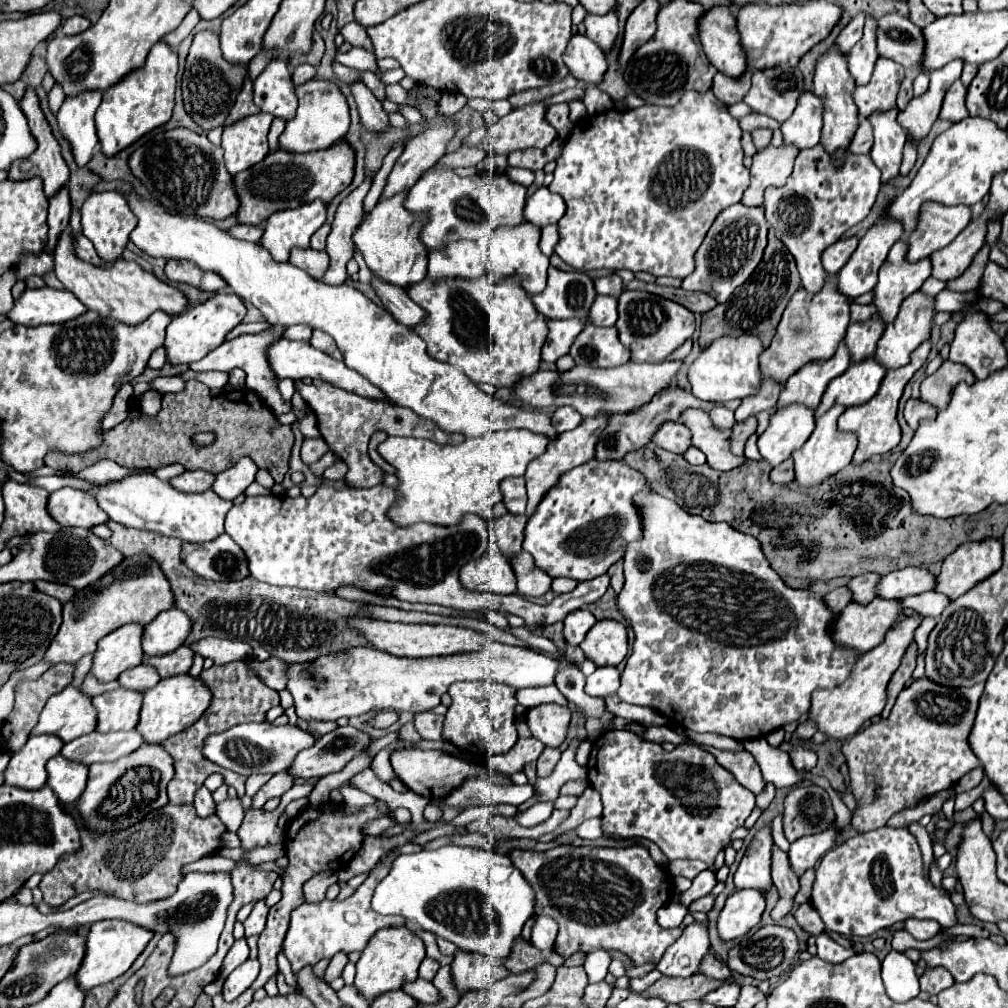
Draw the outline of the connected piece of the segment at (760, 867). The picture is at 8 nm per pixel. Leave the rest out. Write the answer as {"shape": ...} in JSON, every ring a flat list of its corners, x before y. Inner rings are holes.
{"shape":[[764,827,760,829,760,833,754,835,750,847,746,849,746,855,738,865,738,871,734,873,736,891,758,889,760,893,766,895,772,889,770,851,772,851,772,835,770,827]]}

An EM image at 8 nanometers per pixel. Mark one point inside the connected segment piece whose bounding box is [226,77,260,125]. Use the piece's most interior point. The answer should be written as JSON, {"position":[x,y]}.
{"position":[244,106]}

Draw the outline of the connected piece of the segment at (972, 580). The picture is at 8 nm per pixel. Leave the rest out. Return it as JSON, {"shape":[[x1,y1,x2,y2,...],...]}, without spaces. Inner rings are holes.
{"shape":[[994,537,984,541,968,541,960,545,942,563,936,591,958,599,970,591,978,581,998,571,1002,565,1002,543]]}

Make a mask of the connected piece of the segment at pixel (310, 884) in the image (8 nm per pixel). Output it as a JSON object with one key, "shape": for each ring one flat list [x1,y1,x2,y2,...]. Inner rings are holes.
{"shape":[[324,871,311,877,303,886,303,893,306,902,318,903,324,899,326,889,338,881,338,873,333,871]]}

